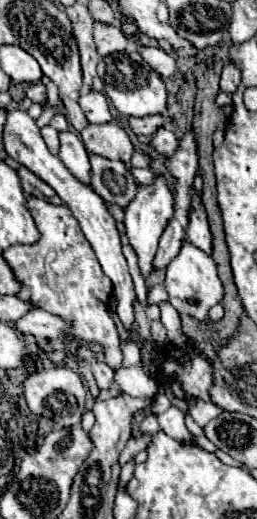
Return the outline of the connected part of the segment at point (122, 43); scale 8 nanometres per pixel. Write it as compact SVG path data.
M94 22L94 40L96 40L100 56L124 52L126 44L128 44L128 38L124 36L124 32L118 26L108 26L108 24L100 24L100 22Z

